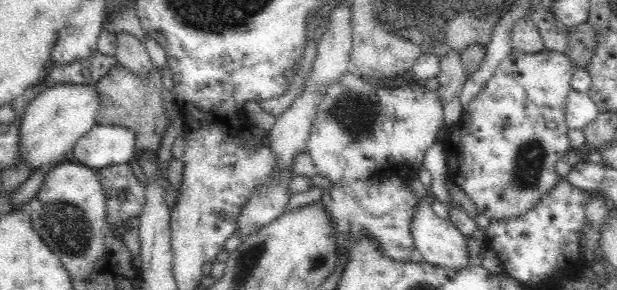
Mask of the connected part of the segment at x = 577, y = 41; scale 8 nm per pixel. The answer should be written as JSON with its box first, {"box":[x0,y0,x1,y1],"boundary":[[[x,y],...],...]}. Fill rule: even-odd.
{"box":[565,22,596,67],"boundary":[[[588,22],[572,26],[569,31],[568,49],[565,54],[578,67],[586,67],[596,49],[596,36]]]}

